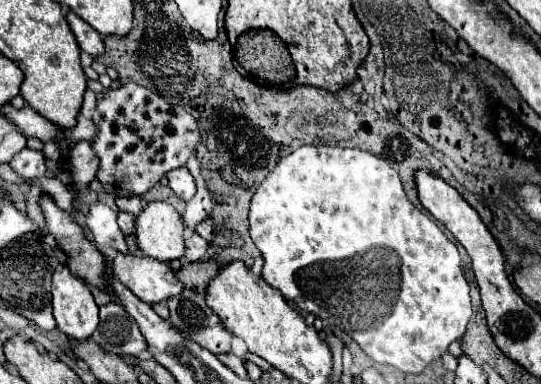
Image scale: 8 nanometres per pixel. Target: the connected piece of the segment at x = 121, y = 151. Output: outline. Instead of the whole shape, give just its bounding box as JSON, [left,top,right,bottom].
[91,83,201,197]

